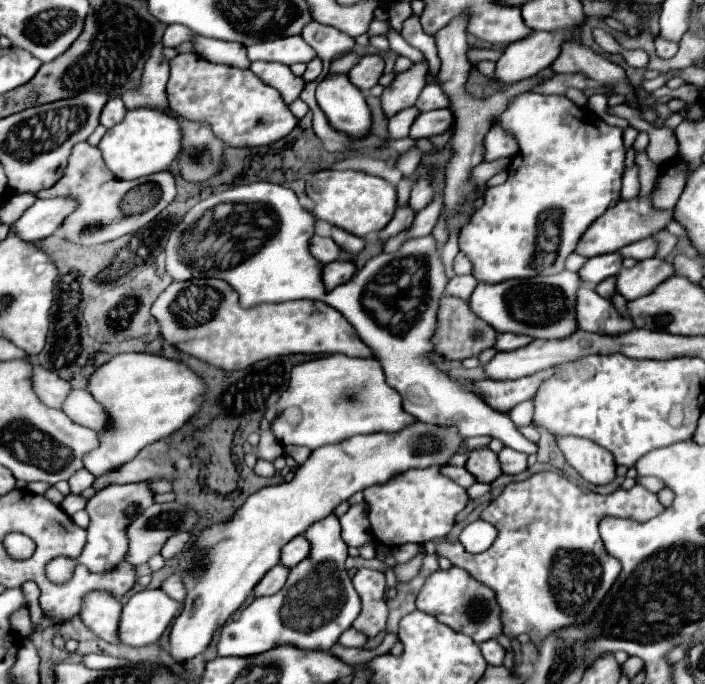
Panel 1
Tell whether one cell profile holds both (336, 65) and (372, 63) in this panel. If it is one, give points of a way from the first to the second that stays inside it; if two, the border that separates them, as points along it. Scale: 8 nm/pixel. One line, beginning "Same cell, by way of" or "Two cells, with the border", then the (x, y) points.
Two cells, with the border (348, 73), (349, 70), (353, 68), (353, 66), (356, 66), (359, 63), (359, 60), (361, 60), (362, 57)

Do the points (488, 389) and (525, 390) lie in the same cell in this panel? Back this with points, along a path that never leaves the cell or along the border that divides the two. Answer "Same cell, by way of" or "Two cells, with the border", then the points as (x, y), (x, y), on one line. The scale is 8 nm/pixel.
Same cell, by way of (523, 388)

